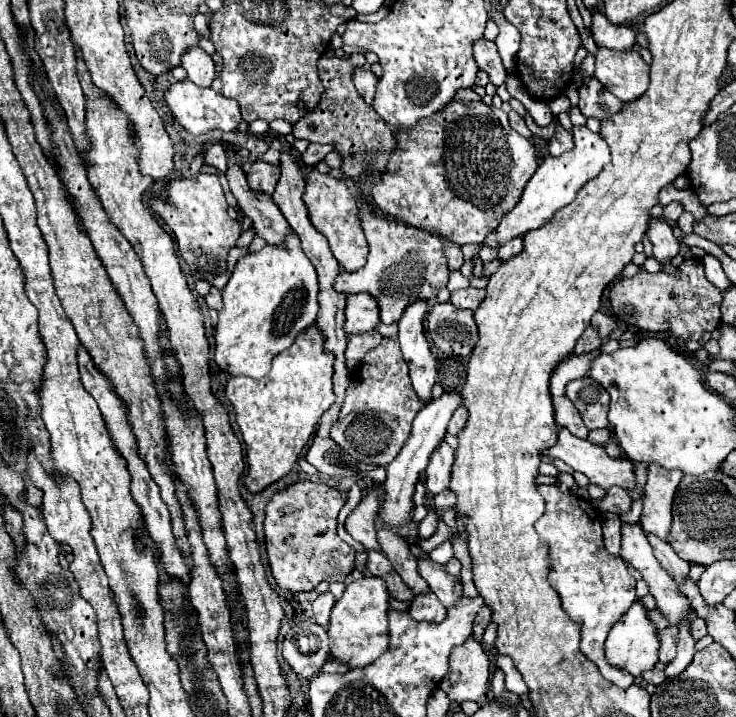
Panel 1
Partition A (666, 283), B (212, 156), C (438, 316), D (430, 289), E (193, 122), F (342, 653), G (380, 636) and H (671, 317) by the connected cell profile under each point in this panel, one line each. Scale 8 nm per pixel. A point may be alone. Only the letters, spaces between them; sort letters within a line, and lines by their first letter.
A H
B
C
D
E
F G

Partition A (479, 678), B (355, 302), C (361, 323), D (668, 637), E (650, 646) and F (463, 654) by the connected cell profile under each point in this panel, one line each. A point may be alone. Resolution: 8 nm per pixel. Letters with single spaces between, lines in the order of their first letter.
A F
B C
D
E

